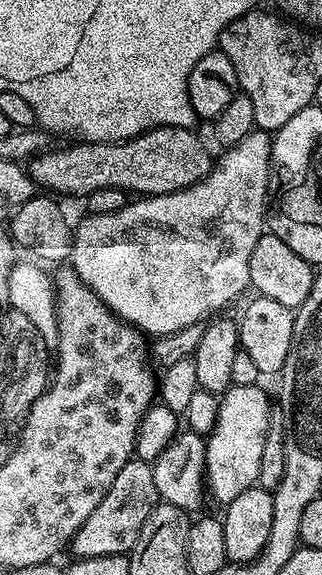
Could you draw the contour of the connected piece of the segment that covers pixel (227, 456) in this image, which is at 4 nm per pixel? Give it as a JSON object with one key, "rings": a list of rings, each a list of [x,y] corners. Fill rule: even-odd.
{"rings":[[[259,385],[230,386],[222,392],[215,428],[206,436],[204,461],[205,487],[220,505],[233,501],[233,497],[245,493],[245,489],[257,484],[257,468],[261,465],[261,452],[265,449],[265,437],[273,418],[273,403]]]}

